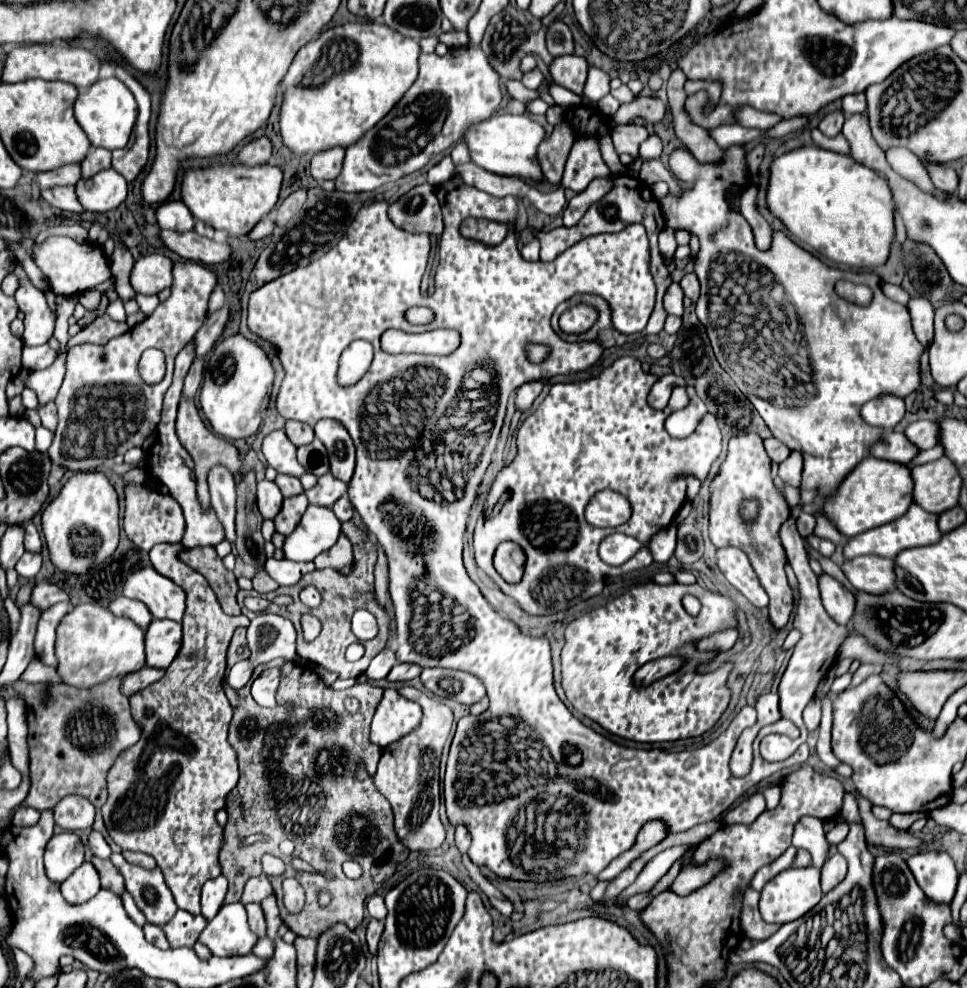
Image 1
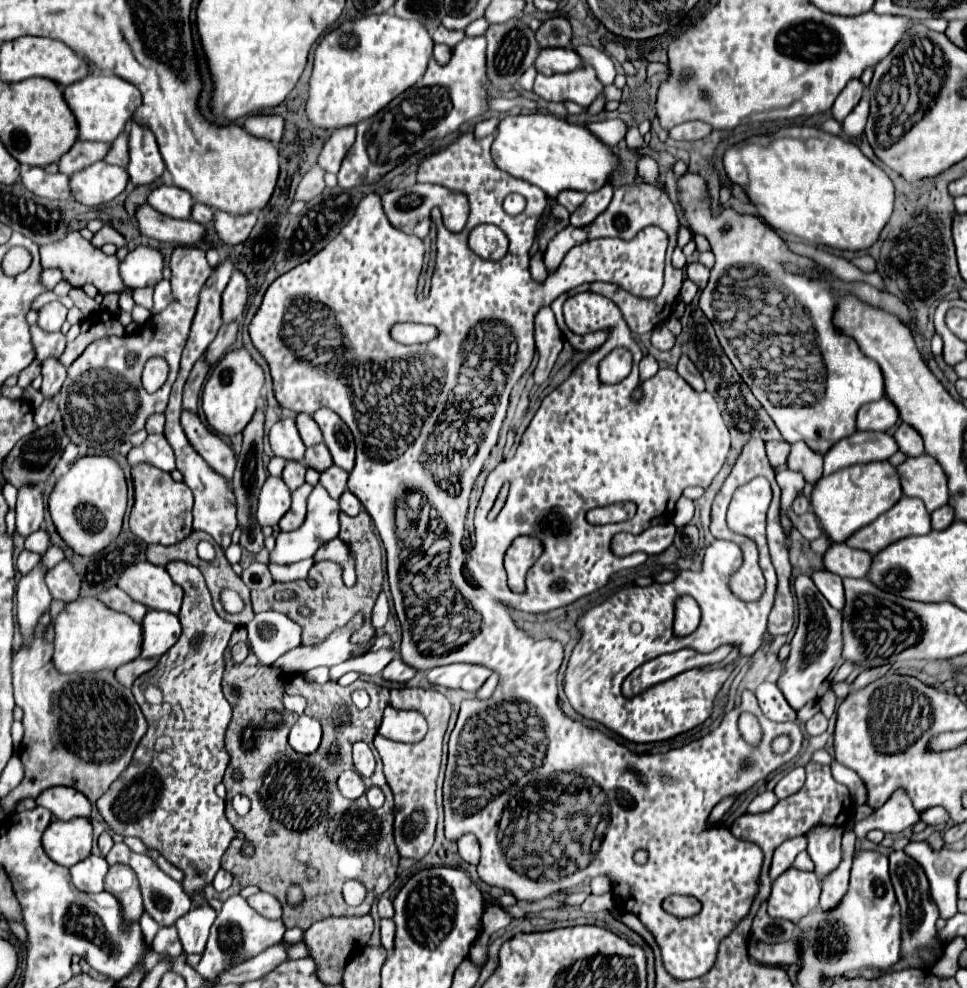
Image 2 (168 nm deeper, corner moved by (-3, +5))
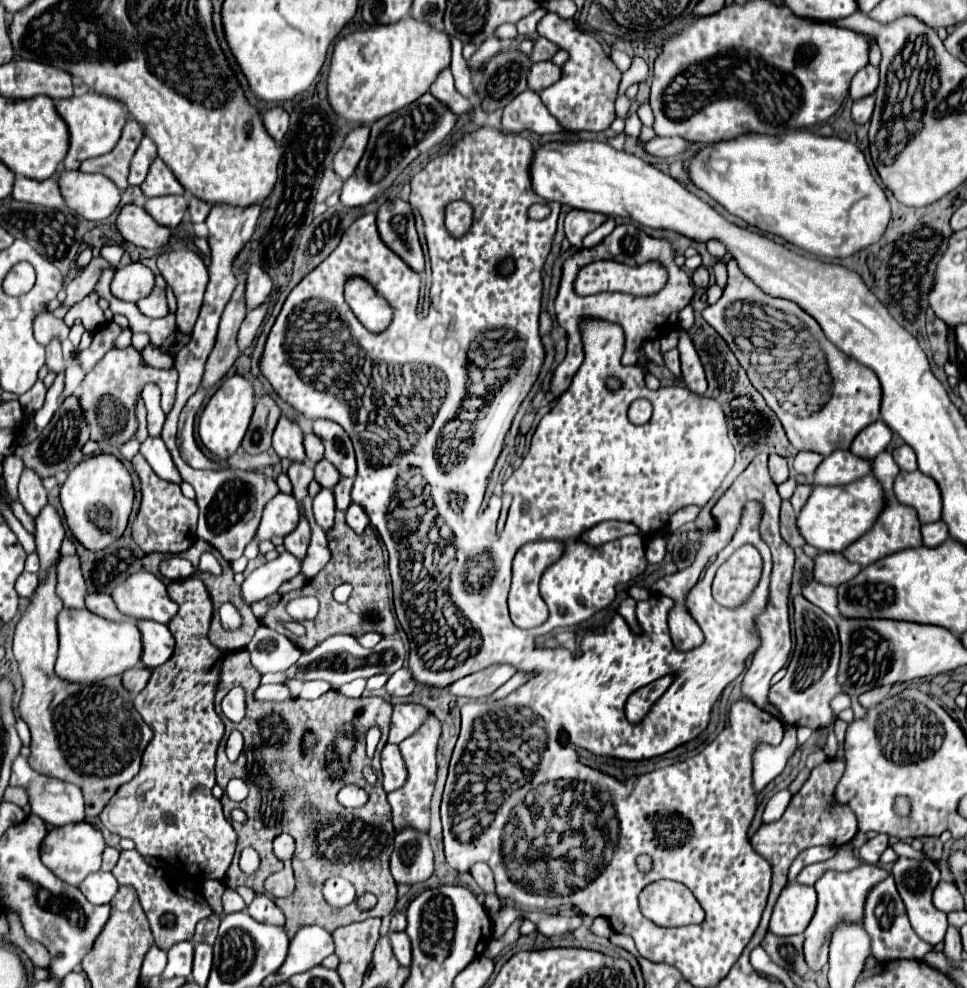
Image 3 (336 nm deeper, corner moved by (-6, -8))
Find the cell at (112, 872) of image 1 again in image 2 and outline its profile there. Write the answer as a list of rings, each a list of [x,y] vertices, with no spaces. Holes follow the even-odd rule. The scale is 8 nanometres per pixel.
[[[120,864],[110,866],[104,884],[106,890],[112,892],[122,902],[126,920],[138,920],[142,916],[144,906],[142,906],[140,888],[136,884],[136,874],[128,866],[120,866]]]

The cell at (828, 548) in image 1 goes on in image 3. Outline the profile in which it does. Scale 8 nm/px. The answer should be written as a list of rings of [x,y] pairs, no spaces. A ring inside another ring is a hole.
[[[783,501],[783,505],[781,505],[781,537],[793,549],[805,545],[803,537],[799,537],[799,531],[795,529],[795,511],[789,501]]]

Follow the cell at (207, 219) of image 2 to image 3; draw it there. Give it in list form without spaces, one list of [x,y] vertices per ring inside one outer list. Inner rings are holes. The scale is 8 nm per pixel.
[[[189,197],[189,217],[193,223],[203,223],[211,211],[207,201],[199,201],[199,197]]]

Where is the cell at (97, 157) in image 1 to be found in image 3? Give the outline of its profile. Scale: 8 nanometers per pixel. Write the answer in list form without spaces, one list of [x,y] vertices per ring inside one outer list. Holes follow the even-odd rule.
[[[145,137],[131,161],[131,175],[129,175],[129,185],[141,185],[147,177],[147,171],[151,163],[157,159],[157,145]]]

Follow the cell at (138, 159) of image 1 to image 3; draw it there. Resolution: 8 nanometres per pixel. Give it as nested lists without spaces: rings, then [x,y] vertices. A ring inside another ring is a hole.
[[[155,159],[155,163],[149,169],[147,179],[141,185],[145,197],[157,197],[157,195],[183,195],[185,189],[177,181],[177,177],[171,173],[171,169],[161,161]]]

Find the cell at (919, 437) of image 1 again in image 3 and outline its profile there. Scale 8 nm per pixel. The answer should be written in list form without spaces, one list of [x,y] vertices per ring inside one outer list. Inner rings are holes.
[[[901,445],[893,451],[893,459],[903,471],[915,471],[917,469],[917,457],[909,445]]]

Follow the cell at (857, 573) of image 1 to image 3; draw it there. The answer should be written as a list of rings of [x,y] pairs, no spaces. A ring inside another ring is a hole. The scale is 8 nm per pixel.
[[[819,553],[813,563],[813,579],[831,587],[841,585],[843,581],[851,581],[851,577],[855,577],[855,573],[861,569],[861,565],[847,561],[841,553]]]

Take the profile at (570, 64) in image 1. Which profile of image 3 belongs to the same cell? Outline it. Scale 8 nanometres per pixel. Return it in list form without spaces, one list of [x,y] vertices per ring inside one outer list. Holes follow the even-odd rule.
[[[543,61],[543,63],[535,63],[529,69],[527,75],[527,87],[535,93],[541,93],[543,89],[547,89],[549,85],[553,85],[555,81],[559,81],[559,67],[553,65],[551,61]]]

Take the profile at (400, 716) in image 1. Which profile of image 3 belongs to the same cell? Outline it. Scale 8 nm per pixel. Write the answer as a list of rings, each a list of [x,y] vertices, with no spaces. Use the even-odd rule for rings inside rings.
[[[431,713],[427,715],[425,723],[417,729],[417,733],[413,733],[411,737],[407,737],[405,741],[399,743],[405,767],[407,767],[407,781],[403,787],[387,793],[389,805],[393,809],[393,825],[395,831],[403,831],[403,829],[415,829],[421,833],[429,831],[429,801],[433,795],[433,787],[435,787],[435,779],[437,779],[437,761],[435,761],[435,753],[437,753],[437,741],[441,737],[441,721]]]

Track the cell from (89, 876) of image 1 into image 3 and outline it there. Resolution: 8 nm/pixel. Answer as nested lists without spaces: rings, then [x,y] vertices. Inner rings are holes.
[[[97,871],[91,873],[81,885],[79,885],[81,893],[87,897],[89,903],[93,905],[105,905],[113,899],[113,895],[119,889],[117,879],[113,877],[113,873],[105,873],[105,871]]]

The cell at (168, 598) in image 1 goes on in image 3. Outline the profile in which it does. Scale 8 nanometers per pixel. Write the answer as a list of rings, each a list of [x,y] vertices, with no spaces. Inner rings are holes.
[[[137,571],[117,585],[111,593],[117,609],[133,619],[151,619],[167,623],[177,613],[177,605],[169,599],[167,587],[149,571]]]

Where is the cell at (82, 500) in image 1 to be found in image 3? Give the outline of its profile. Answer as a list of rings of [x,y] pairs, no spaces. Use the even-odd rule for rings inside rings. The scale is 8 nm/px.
[[[107,453],[83,459],[73,467],[67,481],[61,485],[61,505],[67,525],[77,541],[91,551],[105,549],[111,541],[117,541],[123,535],[133,499],[135,491],[129,471],[115,455]]]

